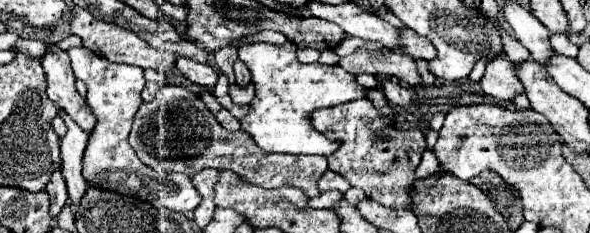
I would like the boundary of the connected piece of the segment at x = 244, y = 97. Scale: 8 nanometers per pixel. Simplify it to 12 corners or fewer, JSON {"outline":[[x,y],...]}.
{"outline":[[254,85],[228,87],[234,103],[246,105],[254,97]]}

